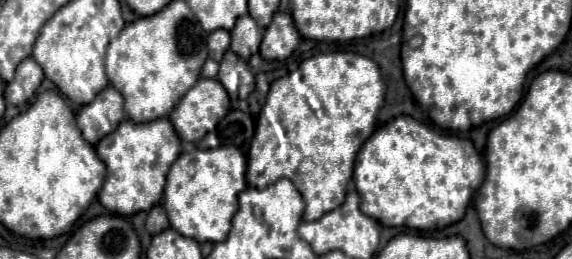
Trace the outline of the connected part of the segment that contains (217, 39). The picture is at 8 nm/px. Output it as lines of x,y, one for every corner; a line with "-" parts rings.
214,30
208,36
208,50
210,50
210,58
220,62
220,58
224,56
224,52
230,46
230,32
228,30

